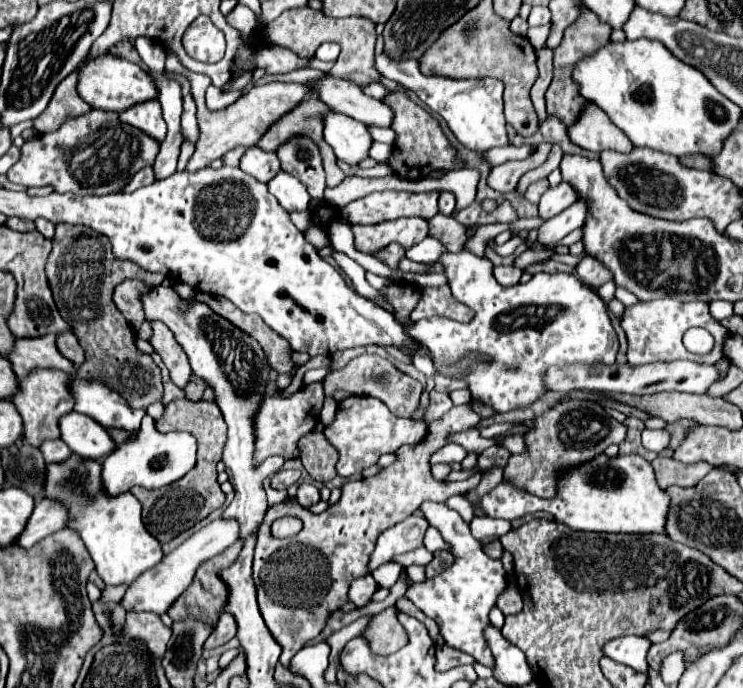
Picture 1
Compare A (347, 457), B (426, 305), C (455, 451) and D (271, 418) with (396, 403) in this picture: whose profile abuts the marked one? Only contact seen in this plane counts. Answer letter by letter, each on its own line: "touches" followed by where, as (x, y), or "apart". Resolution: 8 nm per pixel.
A: touches (384, 404)
B: apart
C: apart
D: touches (323, 388)

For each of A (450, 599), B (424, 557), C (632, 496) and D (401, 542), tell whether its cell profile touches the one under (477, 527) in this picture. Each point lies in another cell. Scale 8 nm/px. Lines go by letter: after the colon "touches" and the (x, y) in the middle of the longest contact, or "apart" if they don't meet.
A: touches (472, 535)
B: apart
C: touches (499, 517)
D: apart

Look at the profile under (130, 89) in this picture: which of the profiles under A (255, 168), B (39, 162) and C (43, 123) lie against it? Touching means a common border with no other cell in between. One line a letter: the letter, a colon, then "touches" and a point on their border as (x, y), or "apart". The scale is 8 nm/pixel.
A: apart
B: touches (105, 110)
C: touches (78, 91)

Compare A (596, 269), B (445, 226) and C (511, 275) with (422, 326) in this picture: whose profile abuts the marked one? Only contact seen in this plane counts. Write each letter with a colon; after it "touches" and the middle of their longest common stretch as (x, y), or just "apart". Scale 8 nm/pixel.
A: touches (586, 285)
B: touches (455, 251)
C: touches (499, 282)

